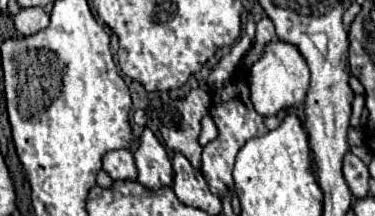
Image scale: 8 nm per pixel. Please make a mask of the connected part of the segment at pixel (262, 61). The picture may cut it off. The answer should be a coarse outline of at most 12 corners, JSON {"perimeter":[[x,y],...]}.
{"perimeter":[[273,40],[249,68],[251,102],[275,116],[305,100],[309,68]]}

